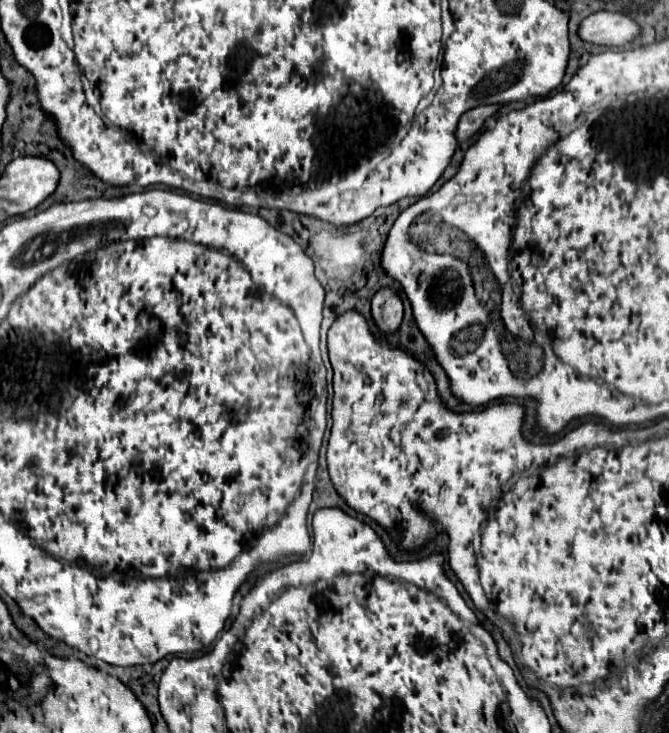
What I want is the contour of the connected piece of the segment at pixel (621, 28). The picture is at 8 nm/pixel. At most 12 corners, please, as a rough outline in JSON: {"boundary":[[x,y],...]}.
{"boundary":[[601,10],[579,24],[583,42],[625,46],[639,28],[627,16]]}

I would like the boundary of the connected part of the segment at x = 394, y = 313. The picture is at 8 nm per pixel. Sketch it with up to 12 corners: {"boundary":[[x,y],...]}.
{"boundary":[[385,288],[371,302],[377,328],[391,334],[403,320],[395,288]]}

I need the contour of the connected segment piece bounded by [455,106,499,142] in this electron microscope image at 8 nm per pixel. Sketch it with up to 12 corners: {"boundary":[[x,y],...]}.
{"boundary":[[477,106],[461,116],[459,142],[471,138],[499,106]]}

